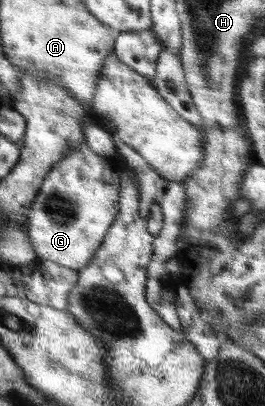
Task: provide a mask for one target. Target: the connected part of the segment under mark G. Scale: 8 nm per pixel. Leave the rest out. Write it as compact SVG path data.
M86 144L71 150L63 160L51 167L46 180L43 180L42 186L39 187L38 194L31 201L25 221L25 234L31 240L35 256L73 271L86 268L119 214L120 188L121 179L118 176L117 166L111 159L93 152Z

